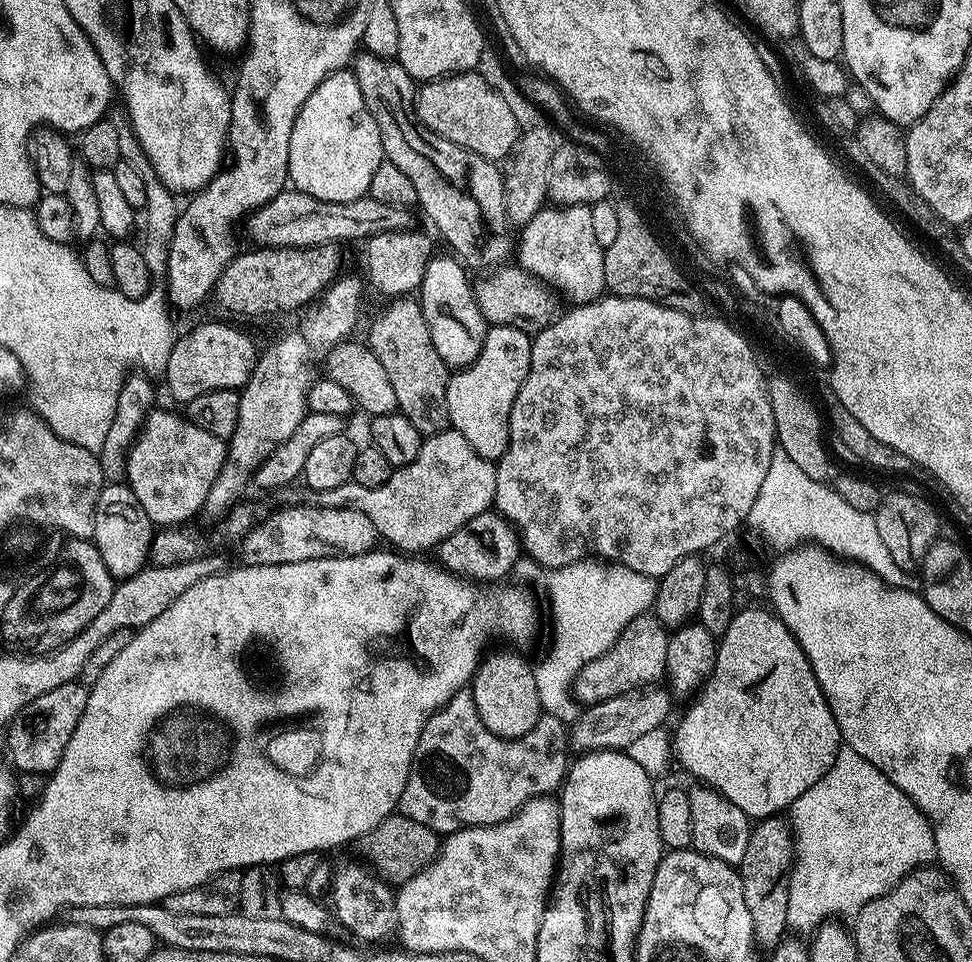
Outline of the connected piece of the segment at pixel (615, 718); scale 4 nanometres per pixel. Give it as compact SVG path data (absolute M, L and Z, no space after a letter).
M641 686L635 692L618 694L614 698L591 705L571 729L571 743L575 747L577 744L581 753L626 750L632 742L644 737L650 730L664 728L668 724L668 715L672 712L673 693L667 687L660 687Z

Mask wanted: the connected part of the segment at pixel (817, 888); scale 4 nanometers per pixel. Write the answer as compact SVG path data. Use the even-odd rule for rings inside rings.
M847 746L841 747L834 758L834 766L830 766L830 770L826 770L826 774L806 790L806 794L794 801L790 822L797 845L796 863L792 865L792 875L788 878L788 923L793 929L812 930L829 918L855 917L866 902L886 894L916 868L931 865L936 860L934 830L928 816L922 814L919 806L902 794L902 790L898 790L882 770L870 766L862 754Z

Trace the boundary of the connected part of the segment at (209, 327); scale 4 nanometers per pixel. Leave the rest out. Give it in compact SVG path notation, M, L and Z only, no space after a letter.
M200 324L181 335L170 350L162 379L168 383L168 392L180 403L187 406L198 394L210 390L243 389L245 382L256 365L258 348L244 332L228 324Z

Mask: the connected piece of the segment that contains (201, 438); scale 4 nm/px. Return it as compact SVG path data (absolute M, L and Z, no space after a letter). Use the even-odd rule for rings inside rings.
M152 410L145 416L143 427L127 451L123 475L126 477L128 489L134 494L134 498L138 498L138 503L142 510L146 510L153 525L184 526L199 508L203 509L207 505L210 486L214 486L218 470L222 470L225 455L225 441L214 438L214 434L206 434L206 430L201 430L199 426L194 426L187 415Z

